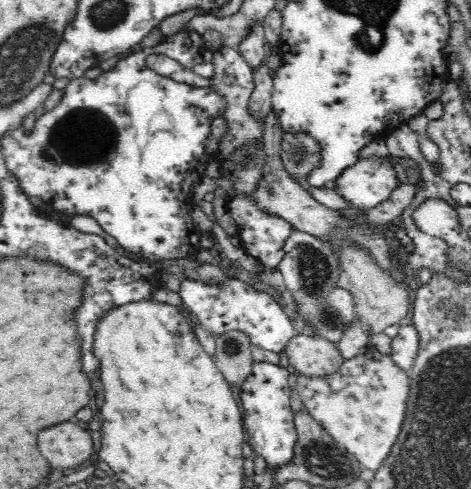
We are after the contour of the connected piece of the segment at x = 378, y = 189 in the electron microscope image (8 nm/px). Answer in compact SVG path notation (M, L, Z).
M381 156L359 159L335 182L335 189L351 201L351 209L361 212L387 200L400 183L391 158Z

